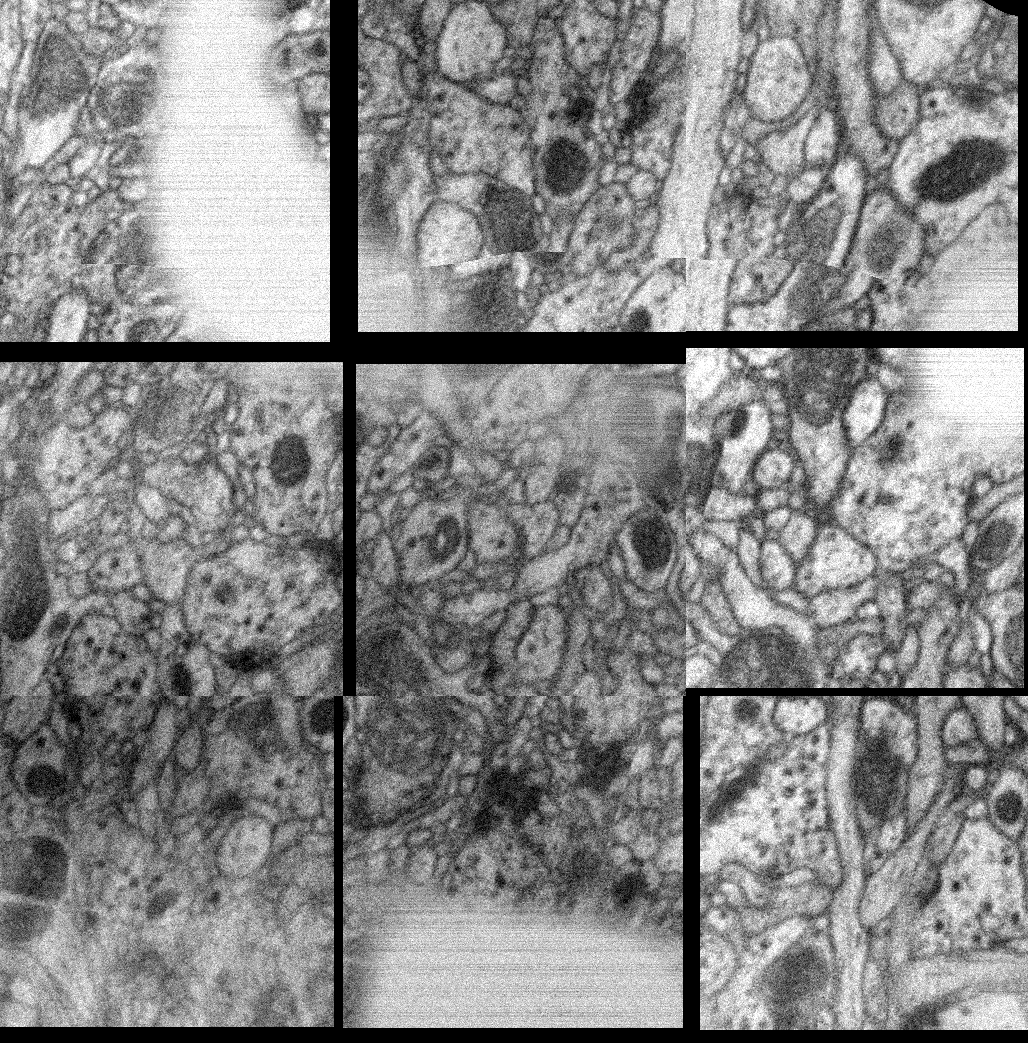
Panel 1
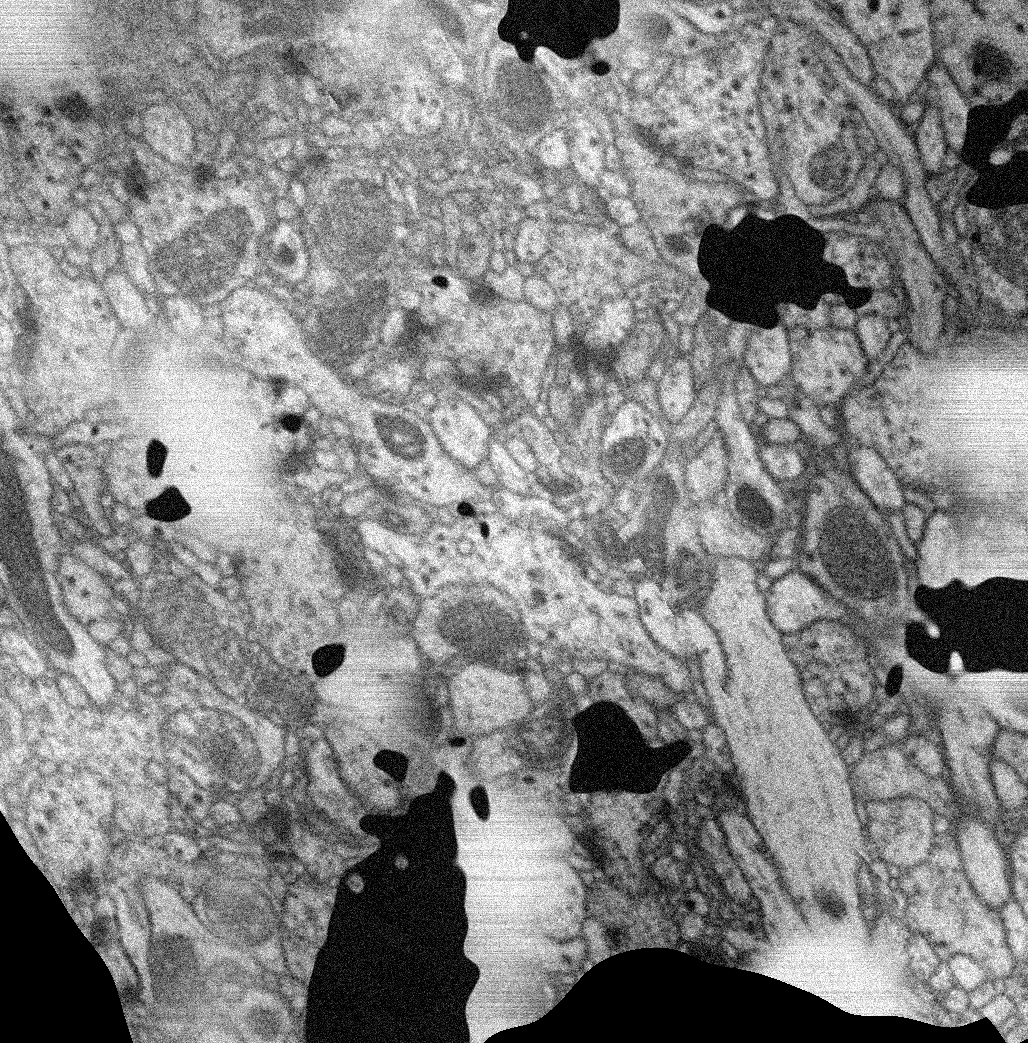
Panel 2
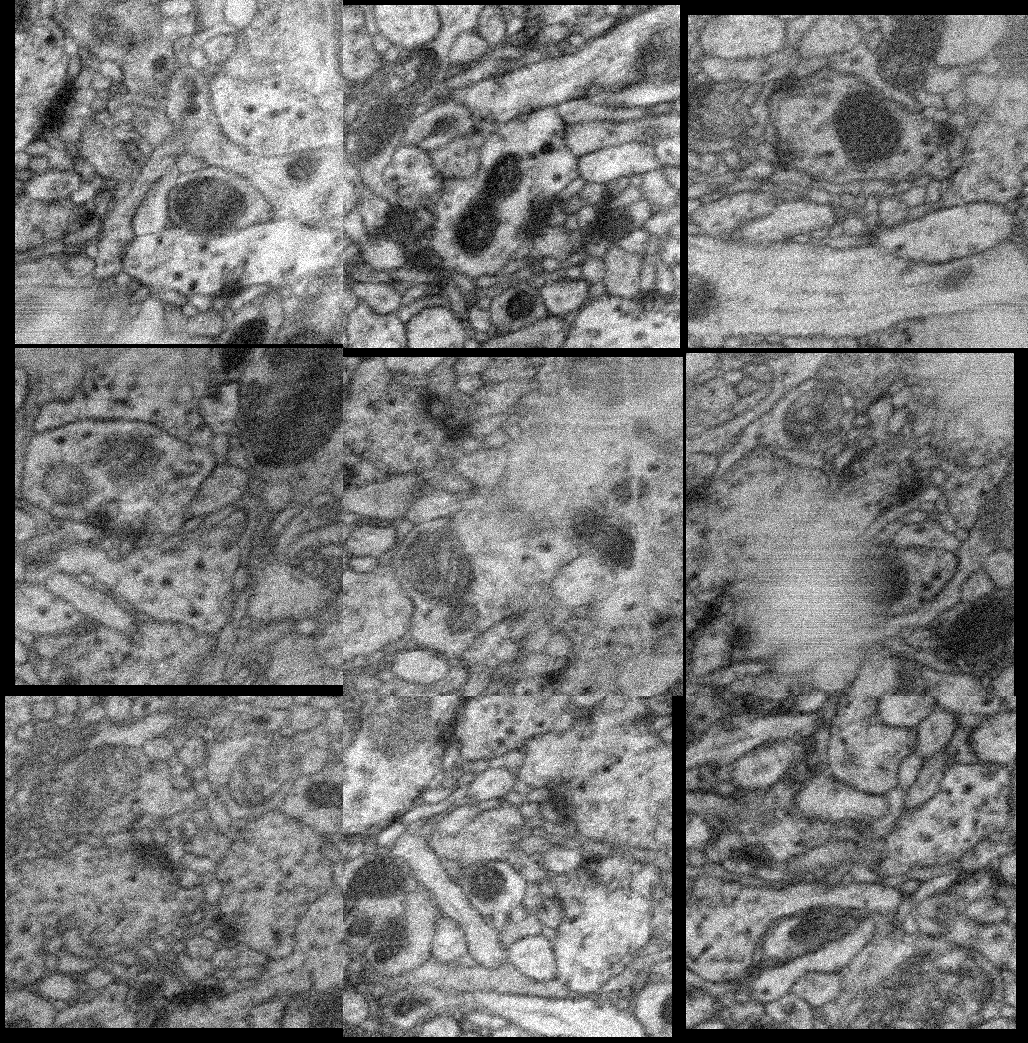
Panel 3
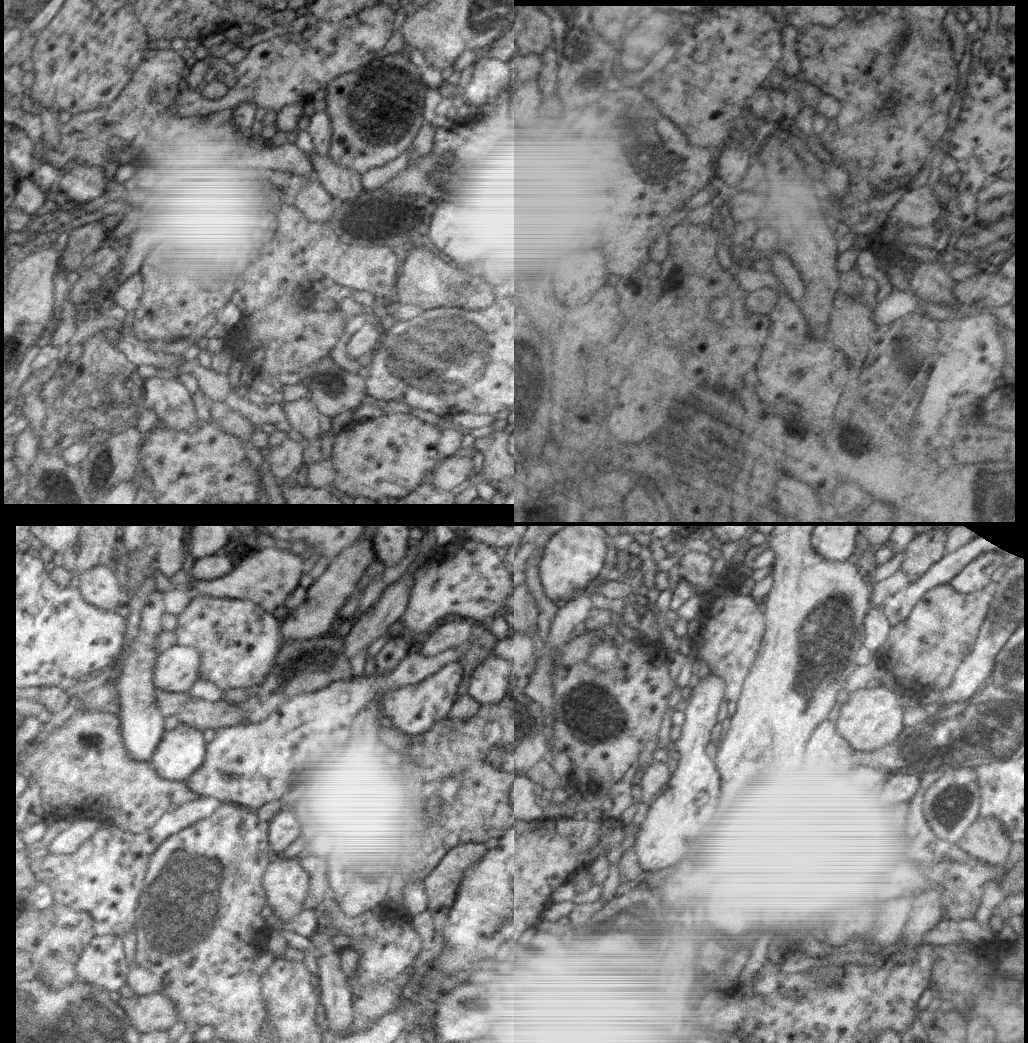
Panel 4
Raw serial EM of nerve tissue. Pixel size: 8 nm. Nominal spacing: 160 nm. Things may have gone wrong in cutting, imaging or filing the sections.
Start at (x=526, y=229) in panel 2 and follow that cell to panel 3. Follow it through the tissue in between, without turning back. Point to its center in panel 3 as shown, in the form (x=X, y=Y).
(x=48, y=186)

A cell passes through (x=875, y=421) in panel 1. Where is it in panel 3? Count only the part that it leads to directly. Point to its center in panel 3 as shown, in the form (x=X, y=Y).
(x=760, y=768)

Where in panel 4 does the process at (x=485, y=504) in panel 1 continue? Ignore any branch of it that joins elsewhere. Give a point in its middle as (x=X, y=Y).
(x=894, y=71)

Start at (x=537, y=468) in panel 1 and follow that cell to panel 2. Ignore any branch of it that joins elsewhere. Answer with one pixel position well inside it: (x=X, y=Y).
(x=512, y=478)

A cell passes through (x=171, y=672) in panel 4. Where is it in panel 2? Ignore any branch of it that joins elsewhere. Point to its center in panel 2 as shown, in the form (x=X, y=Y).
(x=769, y=358)

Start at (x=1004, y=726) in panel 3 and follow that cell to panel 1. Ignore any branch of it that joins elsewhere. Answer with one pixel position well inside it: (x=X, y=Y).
(x=798, y=713)

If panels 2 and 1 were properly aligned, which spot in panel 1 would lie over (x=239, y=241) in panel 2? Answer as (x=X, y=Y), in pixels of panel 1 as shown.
(x=290, y=741)

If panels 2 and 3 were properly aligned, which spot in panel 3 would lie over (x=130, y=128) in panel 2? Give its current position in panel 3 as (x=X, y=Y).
(x=581, y=546)

